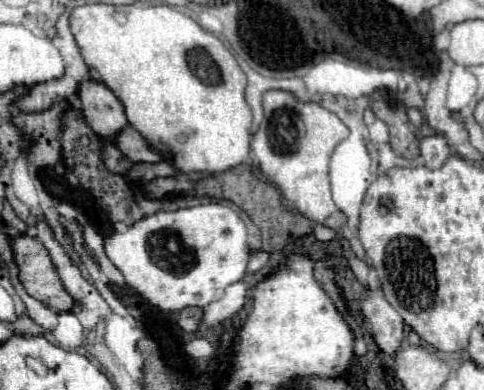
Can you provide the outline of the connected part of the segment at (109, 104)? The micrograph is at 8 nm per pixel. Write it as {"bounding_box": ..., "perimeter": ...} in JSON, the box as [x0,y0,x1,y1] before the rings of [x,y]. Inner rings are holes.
{"bounding_box":[78,81,128,141],"perimeter":[[[86,81],[86,85],[78,91],[78,97],[82,99],[82,111],[88,125],[104,141],[114,141],[128,125],[124,105],[104,83]]]}

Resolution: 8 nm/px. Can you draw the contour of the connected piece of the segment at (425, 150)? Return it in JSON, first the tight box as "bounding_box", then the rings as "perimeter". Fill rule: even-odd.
{"bounding_box":[420,135,452,169],"perimeter":[[[428,135],[420,141],[420,153],[430,169],[438,169],[444,165],[444,161],[452,155],[450,145],[444,135]]]}

